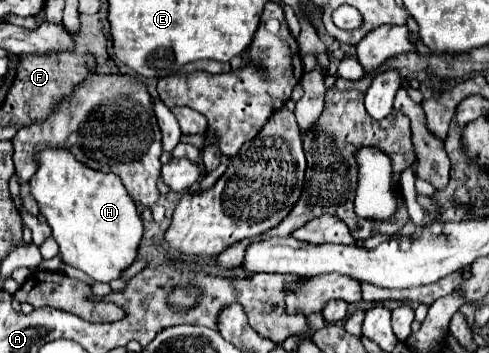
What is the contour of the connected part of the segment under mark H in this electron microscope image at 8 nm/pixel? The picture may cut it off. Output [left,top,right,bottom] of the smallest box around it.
[30,151,144,283]

